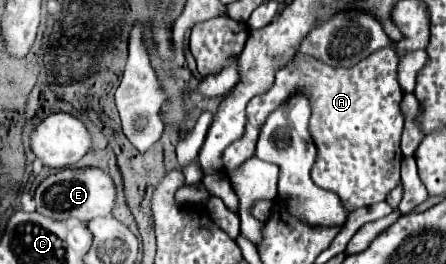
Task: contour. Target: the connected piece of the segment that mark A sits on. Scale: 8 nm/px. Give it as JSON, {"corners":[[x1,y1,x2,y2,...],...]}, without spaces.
{"corners":[[392,48,374,52,352,68,334,68,314,58,298,58,288,68,275,74,272,87,248,102,244,136,234,140,222,152,222,174,238,168,242,160,254,154,258,134,266,118,292,94,302,94,310,100,312,120,310,136,318,148,318,164,314,164,310,178,316,186,334,192,346,212,386,200,388,192,400,182,400,134,404,116,400,112,402,88,396,78,398,54]]}

